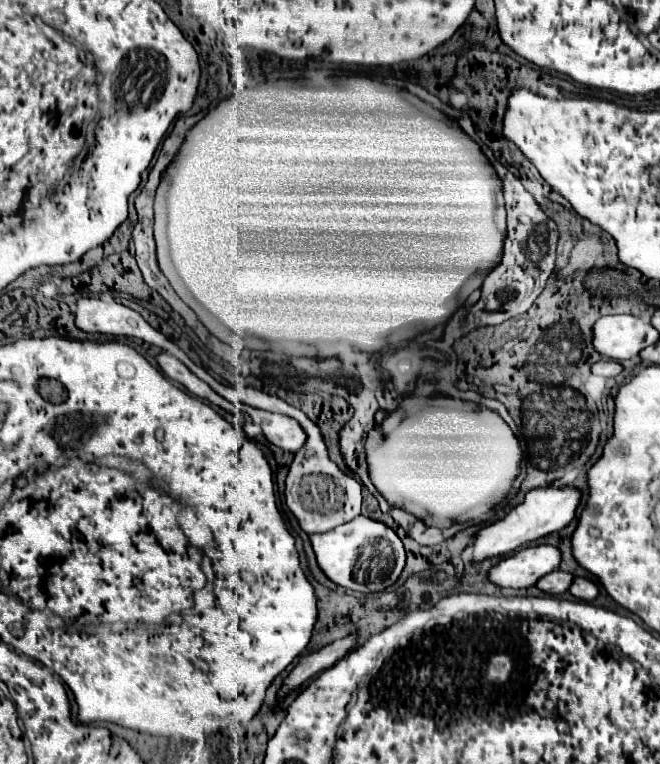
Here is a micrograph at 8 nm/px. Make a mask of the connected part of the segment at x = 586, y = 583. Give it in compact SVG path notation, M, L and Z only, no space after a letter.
M573 578L573 584L569 586L569 592L571 592L577 600L585 600L585 602L595 600L597 594L599 594L597 586L595 586L591 580L587 580L587 578Z

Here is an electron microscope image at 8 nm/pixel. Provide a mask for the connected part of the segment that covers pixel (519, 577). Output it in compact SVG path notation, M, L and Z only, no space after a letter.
M527 546L515 552L513 556L501 560L497 566L493 566L487 578L501 588L529 588L529 586L535 586L541 576L557 570L559 562L561 562L561 554L555 546Z

